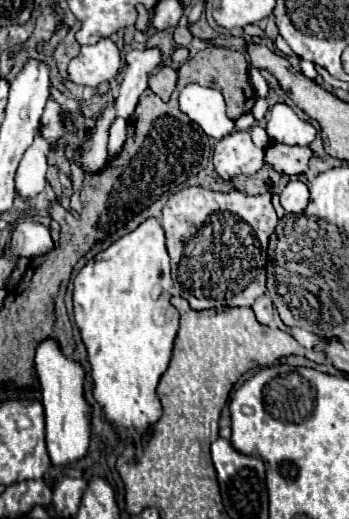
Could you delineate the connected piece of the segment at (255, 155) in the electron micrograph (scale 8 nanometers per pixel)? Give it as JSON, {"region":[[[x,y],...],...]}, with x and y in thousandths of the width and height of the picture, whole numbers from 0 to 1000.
{"region":[[[673,252],[616,279],[616,326],[639,345],[725,337],[754,322],[754,287],[736,287],[713,252]]]}

